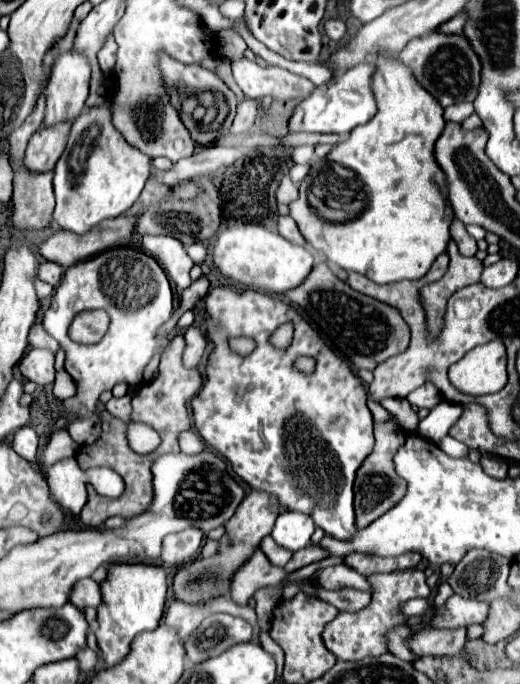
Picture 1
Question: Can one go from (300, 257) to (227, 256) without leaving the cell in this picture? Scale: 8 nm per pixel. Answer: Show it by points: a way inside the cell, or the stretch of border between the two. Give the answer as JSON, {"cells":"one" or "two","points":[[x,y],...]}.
{"cells":"one","points":[[263,262]]}

